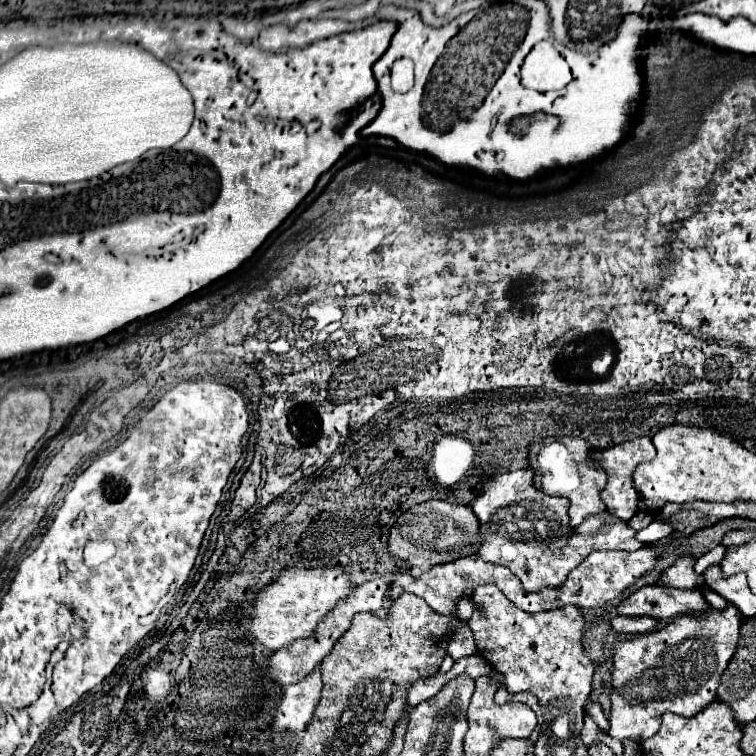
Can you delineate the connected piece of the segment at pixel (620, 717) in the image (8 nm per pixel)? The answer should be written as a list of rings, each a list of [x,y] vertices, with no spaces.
[[[727,605],[721,611],[711,609],[699,617],[681,615],[655,633],[617,641],[613,647],[609,735],[621,741],[635,739],[643,743],[659,731],[665,711],[693,717],[715,701],[719,679],[737,651],[739,627],[739,609]]]

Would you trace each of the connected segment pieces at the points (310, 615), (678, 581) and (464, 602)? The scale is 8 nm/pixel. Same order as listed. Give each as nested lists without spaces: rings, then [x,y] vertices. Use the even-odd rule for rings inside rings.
[[[323,567],[321,573],[319,569],[287,569],[273,585],[259,591],[253,603],[253,613],[248,615],[245,623],[249,634],[247,638],[250,642],[261,643],[263,647],[277,651],[299,637],[309,637],[317,623],[337,605],[339,599],[347,597],[351,589],[349,575],[341,567]]]
[[[681,557],[673,567],[669,567],[663,573],[659,585],[681,587],[681,589],[699,589],[699,587],[703,587],[703,575],[697,575],[693,571],[693,565],[695,565],[695,559]]]
[[[464,596],[459,600],[457,610],[459,619],[463,622],[468,622],[474,611],[469,596]]]

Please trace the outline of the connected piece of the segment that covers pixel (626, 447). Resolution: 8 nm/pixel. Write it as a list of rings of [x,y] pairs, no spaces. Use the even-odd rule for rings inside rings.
[[[639,437],[639,439],[627,441],[627,443],[591,453],[591,459],[593,459],[595,467],[599,467],[607,473],[607,485],[603,487],[601,497],[603,497],[603,503],[607,505],[607,511],[611,515],[615,515],[617,519],[627,521],[637,513],[637,495],[635,495],[637,491],[633,489],[633,471],[639,463],[651,461],[653,457],[655,457],[655,445],[651,443],[649,437]]]

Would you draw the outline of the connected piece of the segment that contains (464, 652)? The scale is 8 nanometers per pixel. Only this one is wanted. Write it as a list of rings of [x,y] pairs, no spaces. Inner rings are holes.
[[[468,623],[458,627],[453,637],[451,637],[451,643],[447,645],[447,653],[457,661],[461,657],[469,657],[477,651],[475,647],[475,641],[473,641],[473,633]]]

